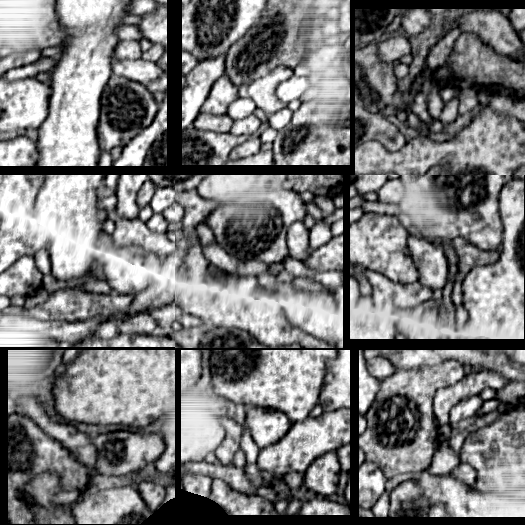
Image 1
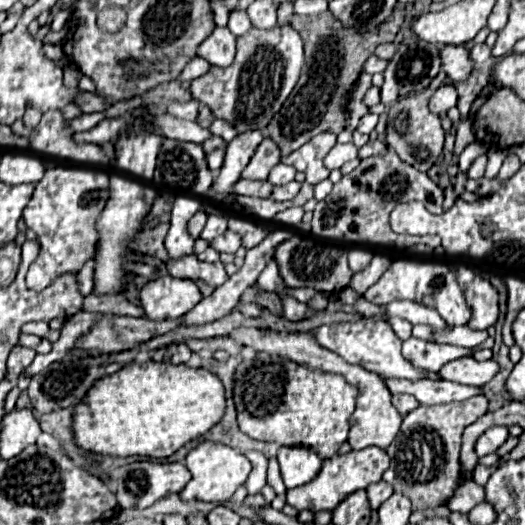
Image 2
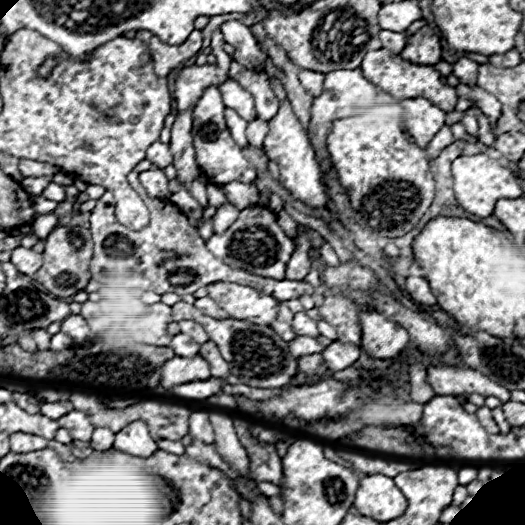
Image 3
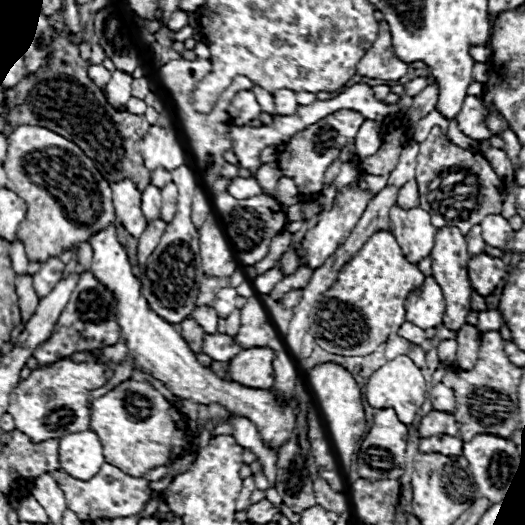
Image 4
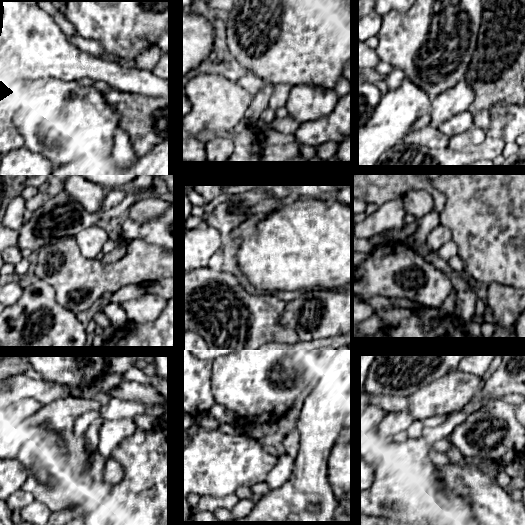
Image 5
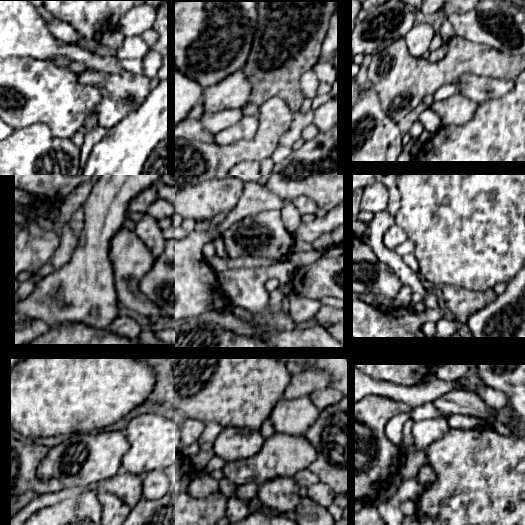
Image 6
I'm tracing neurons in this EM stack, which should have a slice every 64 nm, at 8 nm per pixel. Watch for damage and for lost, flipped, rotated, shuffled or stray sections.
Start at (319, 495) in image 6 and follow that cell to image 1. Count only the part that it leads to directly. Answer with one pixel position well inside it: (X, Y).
(368, 485)

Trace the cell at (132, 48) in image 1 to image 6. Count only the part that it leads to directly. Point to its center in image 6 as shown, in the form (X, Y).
(134, 48)

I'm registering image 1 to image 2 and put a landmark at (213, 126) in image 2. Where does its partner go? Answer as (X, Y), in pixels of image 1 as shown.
(155, 60)

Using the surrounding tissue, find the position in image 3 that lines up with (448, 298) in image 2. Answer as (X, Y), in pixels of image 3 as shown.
(205, 111)

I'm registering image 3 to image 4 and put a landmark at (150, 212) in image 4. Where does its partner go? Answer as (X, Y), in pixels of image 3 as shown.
(193, 354)

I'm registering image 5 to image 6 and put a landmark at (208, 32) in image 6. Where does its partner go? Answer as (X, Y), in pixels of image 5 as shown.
(436, 38)

